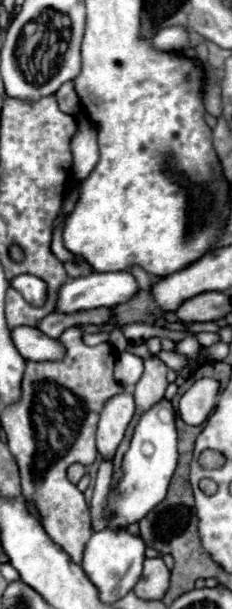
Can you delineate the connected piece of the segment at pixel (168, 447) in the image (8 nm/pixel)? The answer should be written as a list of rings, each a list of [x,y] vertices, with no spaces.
[[[162,399],[150,411],[142,413],[134,437],[130,441],[130,449],[124,455],[124,479],[112,483],[106,513],[114,515],[114,525],[126,527],[128,523],[140,521],[148,511],[152,511],[168,491],[170,477],[176,469],[179,453],[176,451],[176,427],[174,427],[174,409],[170,401]]]

